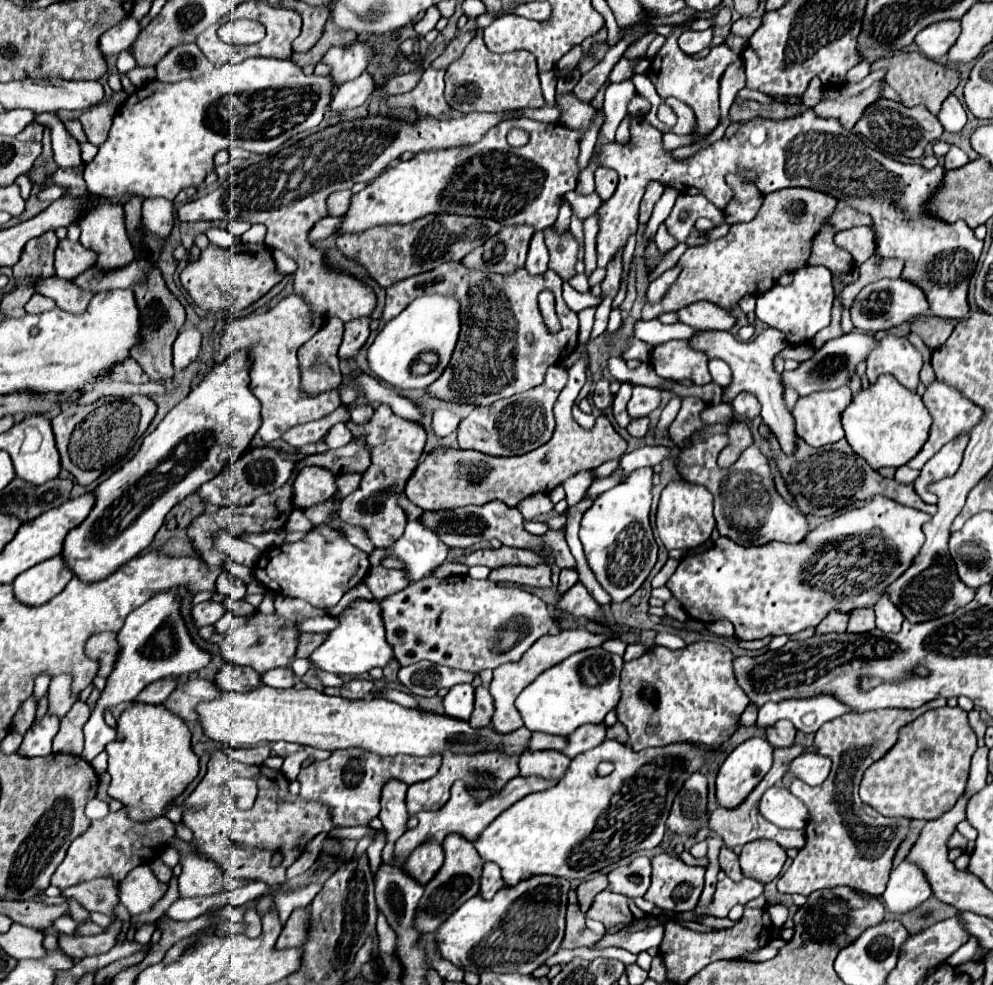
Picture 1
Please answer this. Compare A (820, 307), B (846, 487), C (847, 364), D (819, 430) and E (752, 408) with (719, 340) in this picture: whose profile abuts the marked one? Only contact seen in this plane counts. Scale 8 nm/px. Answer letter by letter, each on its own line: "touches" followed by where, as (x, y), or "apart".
A: touches (781, 332)
B: touches (778, 439)
C: touches (781, 381)
D: touches (794, 423)
E: touches (754, 396)

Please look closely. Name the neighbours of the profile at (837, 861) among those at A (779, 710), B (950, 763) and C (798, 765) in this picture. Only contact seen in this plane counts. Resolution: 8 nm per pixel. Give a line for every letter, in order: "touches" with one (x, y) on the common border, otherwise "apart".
A: touches (830, 719)
B: touches (879, 758)
C: touches (826, 777)

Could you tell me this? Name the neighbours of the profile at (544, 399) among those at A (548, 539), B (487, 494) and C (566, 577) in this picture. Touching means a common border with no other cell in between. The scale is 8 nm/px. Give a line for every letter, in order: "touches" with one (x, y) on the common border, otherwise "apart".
A: apart
B: touches (533, 448)
C: apart

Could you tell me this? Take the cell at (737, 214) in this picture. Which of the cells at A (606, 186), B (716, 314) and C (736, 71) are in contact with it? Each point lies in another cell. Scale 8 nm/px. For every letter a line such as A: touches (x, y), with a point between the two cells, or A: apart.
A: apart
B: apart
C: apart

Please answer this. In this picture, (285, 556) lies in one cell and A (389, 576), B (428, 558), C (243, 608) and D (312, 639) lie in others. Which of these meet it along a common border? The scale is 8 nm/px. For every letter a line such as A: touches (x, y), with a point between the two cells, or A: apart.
A: touches (367, 573)
B: touches (369, 561)
C: apart
D: apart

